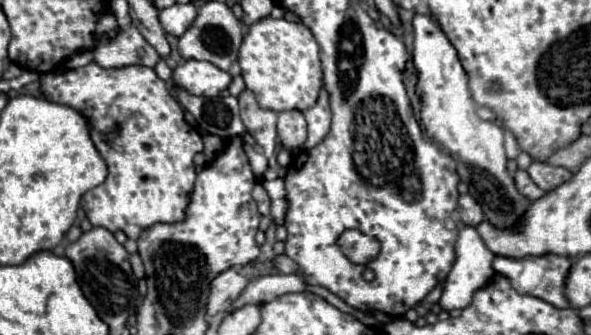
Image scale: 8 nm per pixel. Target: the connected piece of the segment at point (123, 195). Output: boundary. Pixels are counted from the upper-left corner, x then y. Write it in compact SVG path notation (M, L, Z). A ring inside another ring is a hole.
M91 62L83 68L67 72L47 72L41 76L41 94L45 100L55 104L67 104L87 118L89 134L107 164L107 178L103 184L85 192L81 206L93 226L103 226L111 232L123 230L131 240L157 224L157 222L179 222L185 218L185 206L195 182L193 156L203 150L201 136L185 122L183 108L169 94L169 86L161 80L153 68L147 66L123 66L123 68L101 68Z

